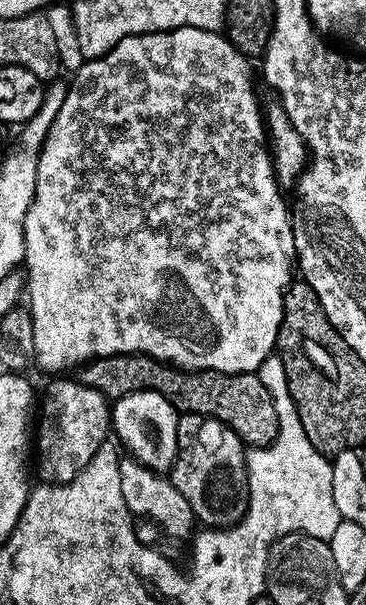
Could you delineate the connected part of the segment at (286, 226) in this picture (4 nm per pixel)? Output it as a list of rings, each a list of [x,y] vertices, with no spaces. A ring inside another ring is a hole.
[[[180,28],[170,30],[167,34],[145,34],[124,40],[120,45],[103,56],[87,61],[81,71],[73,75],[68,86],[68,100],[64,100],[64,108],[60,108],[60,116],[56,116],[56,124],[52,124],[52,132],[48,140],[42,146],[42,155],[38,165],[38,179],[36,180],[36,196],[32,208],[26,217],[26,260],[24,263],[28,273],[28,309],[34,317],[36,328],[36,359],[37,369],[51,370],[52,375],[58,376],[69,366],[81,368],[100,358],[111,358],[121,354],[147,354],[149,358],[155,358],[158,362],[180,370],[211,370],[221,374],[258,374],[262,366],[270,358],[275,357],[278,348],[280,328],[284,324],[284,304],[286,303],[286,291],[290,289],[296,278],[296,240],[294,239],[294,224],[292,212],[286,208],[286,198],[283,187],[278,184],[278,174],[274,170],[274,155],[268,145],[268,127],[264,117],[264,106],[258,103],[258,94],[254,91],[254,78],[250,75],[251,63],[245,54],[241,54],[229,37],[221,33],[213,34],[204,32],[200,28]]]

